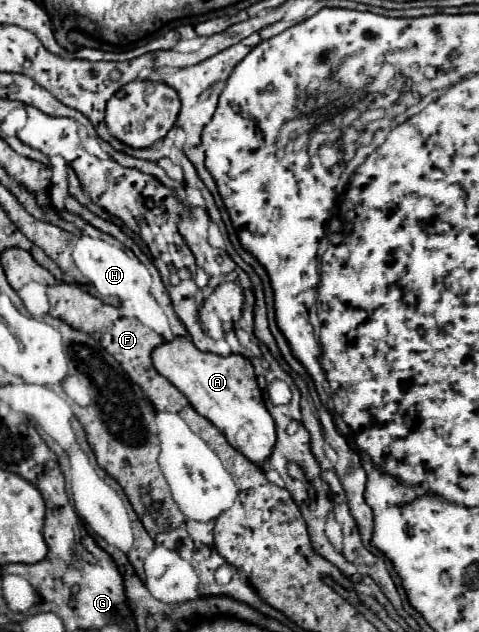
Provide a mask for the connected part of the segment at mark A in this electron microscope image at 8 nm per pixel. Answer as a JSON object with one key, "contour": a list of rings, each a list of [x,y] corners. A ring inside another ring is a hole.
{"contour":[[[175,336],[173,340],[163,340],[159,346],[155,346],[151,360],[155,370],[189,400],[197,414],[217,426],[235,450],[257,466],[269,458],[275,446],[275,424],[265,408],[253,364],[247,358],[239,354],[219,356],[203,352],[195,348],[189,336]]]}

